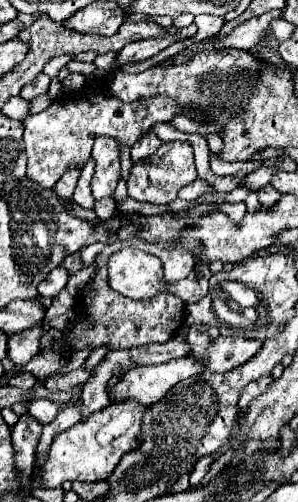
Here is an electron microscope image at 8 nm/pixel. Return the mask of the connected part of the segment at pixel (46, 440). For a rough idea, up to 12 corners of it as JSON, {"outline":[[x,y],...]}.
{"outline":[[81,400],[43,428],[35,464],[41,466],[53,436],[81,420]]}

